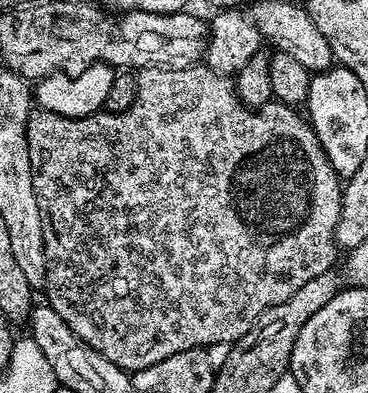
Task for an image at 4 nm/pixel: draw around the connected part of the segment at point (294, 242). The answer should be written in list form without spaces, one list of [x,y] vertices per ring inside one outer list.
[[[208,66],[142,68],[136,77],[137,97],[127,110],[102,110],[90,116],[62,116],[57,110],[33,110],[27,122],[31,174],[45,239],[44,299],[87,347],[130,374],[155,366],[155,362],[163,362],[163,358],[171,358],[171,354],[183,350],[209,344],[232,346],[271,306],[287,302],[299,286],[330,271],[339,255],[335,226],[341,221],[343,187],[315,130],[302,113],[301,116],[297,113],[300,111],[296,107],[280,102],[270,102],[256,110],[246,107],[237,96],[234,81]]]

